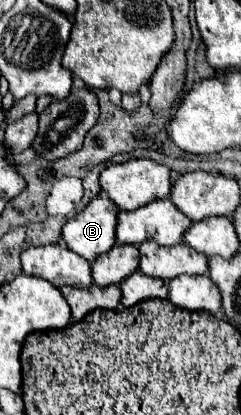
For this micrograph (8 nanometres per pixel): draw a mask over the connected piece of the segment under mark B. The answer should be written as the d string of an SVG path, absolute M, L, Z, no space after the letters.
M108 196L92 198L82 212L62 226L66 246L88 262L108 252L116 244L116 212L118 208Z

